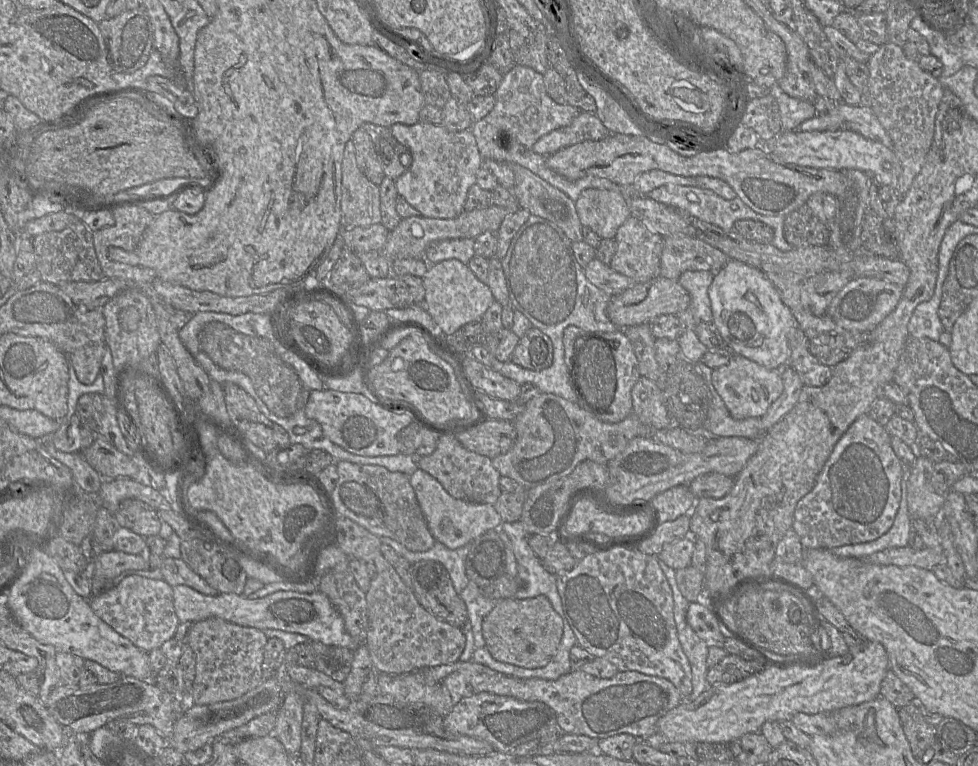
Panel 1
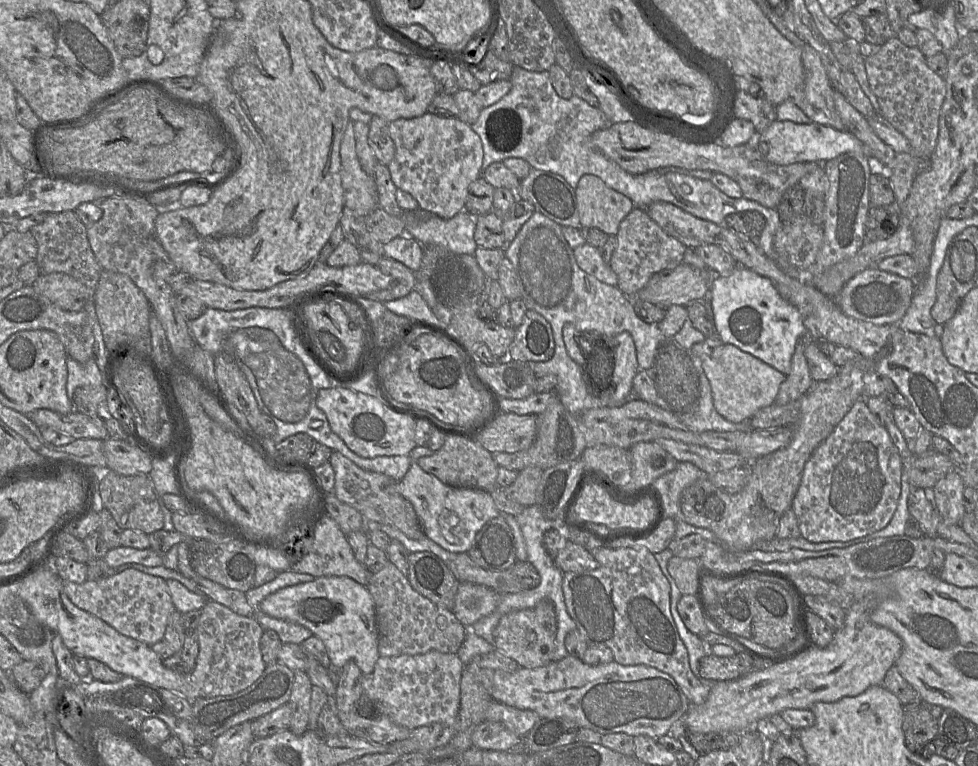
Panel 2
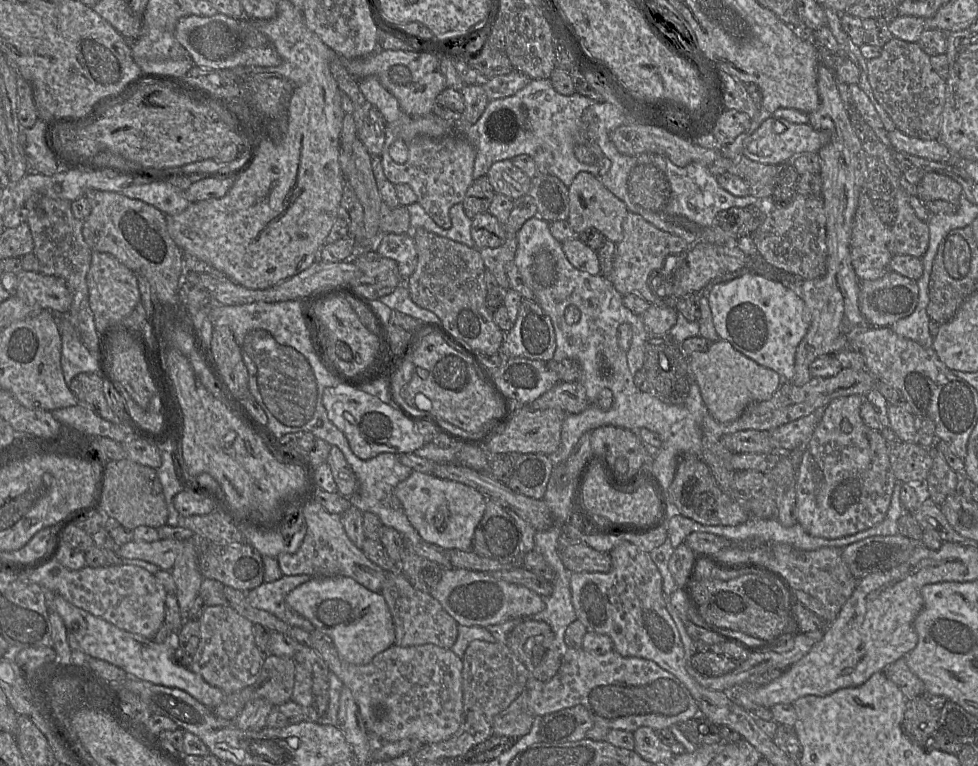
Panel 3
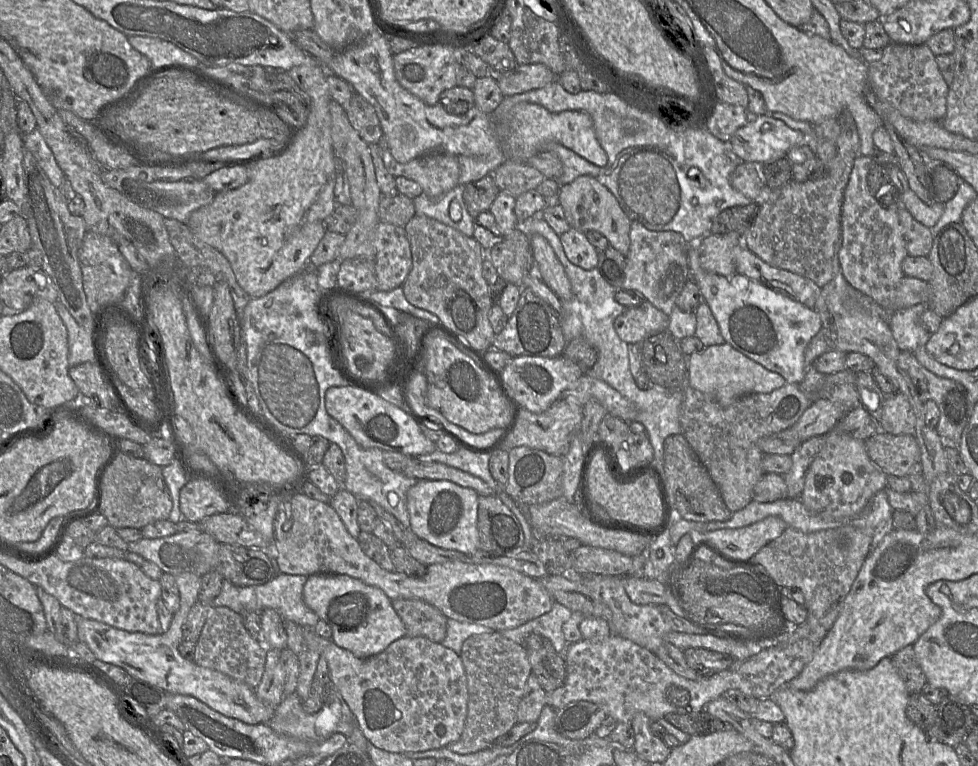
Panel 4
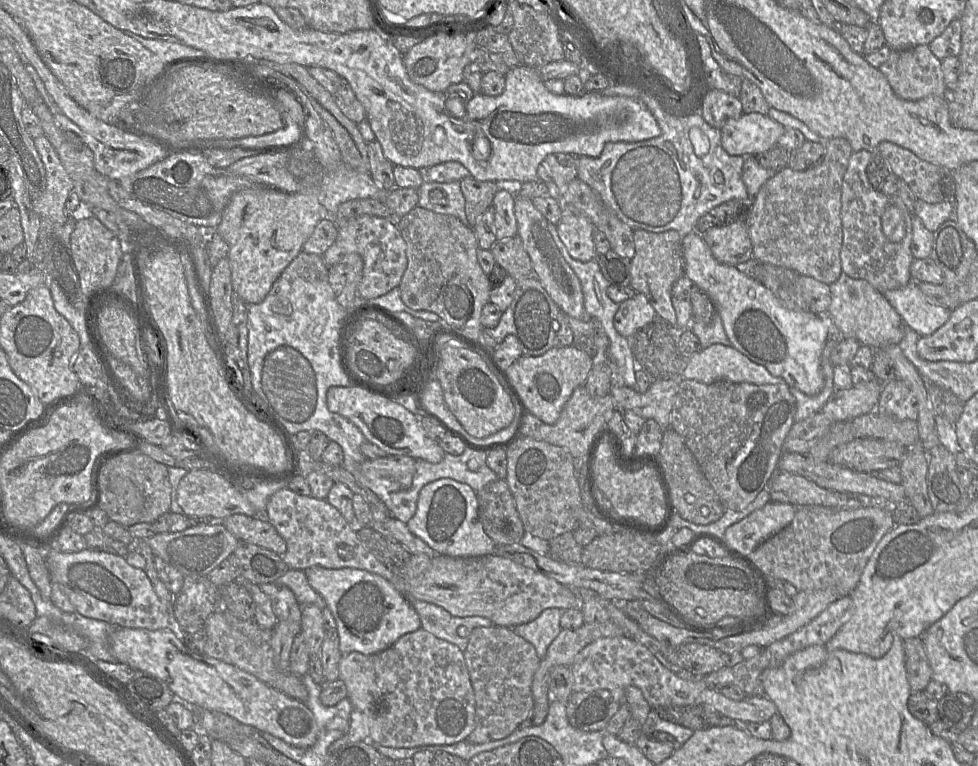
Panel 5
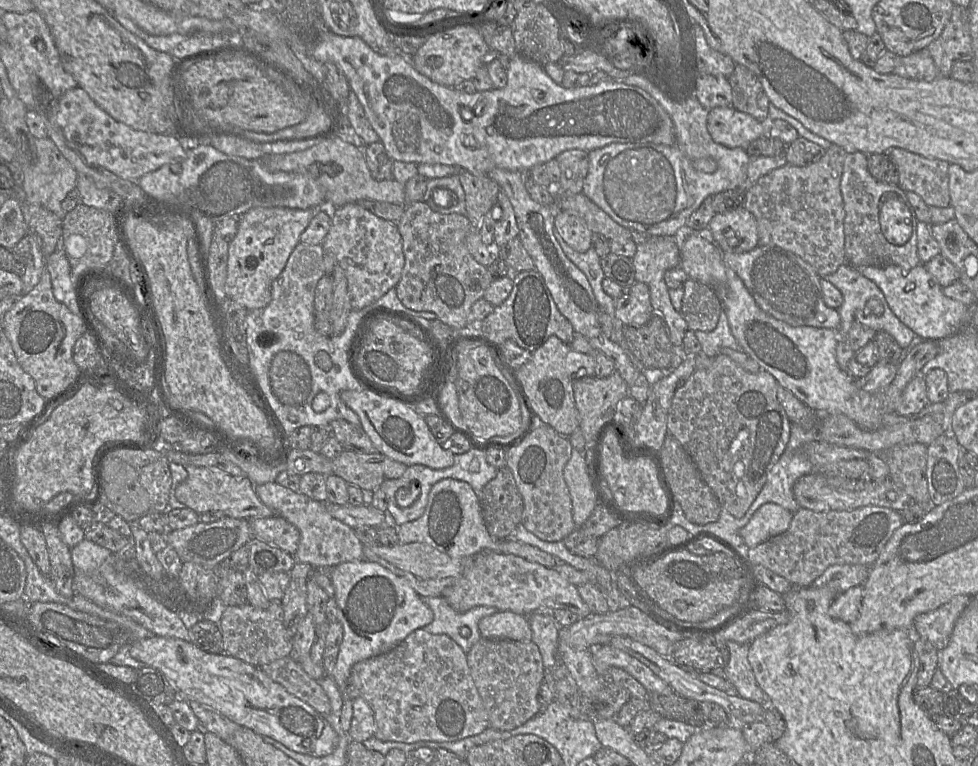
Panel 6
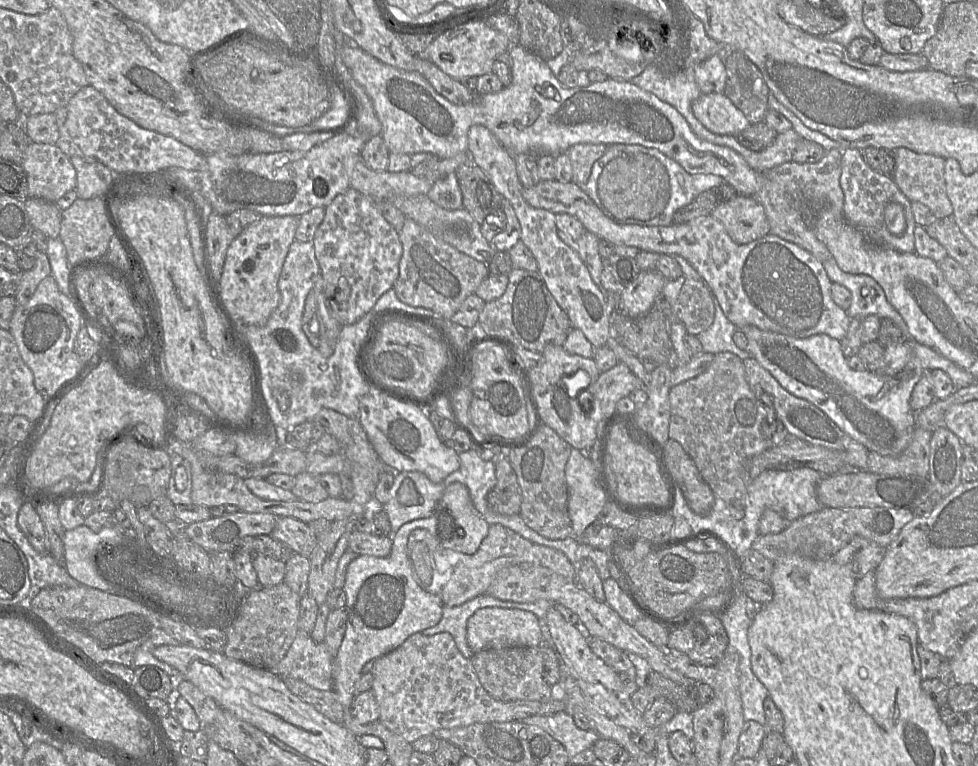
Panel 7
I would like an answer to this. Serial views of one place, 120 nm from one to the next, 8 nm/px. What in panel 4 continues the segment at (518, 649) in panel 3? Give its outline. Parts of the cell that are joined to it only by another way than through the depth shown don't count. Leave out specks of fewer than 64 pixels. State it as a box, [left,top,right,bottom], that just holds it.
[523,634,566,691]

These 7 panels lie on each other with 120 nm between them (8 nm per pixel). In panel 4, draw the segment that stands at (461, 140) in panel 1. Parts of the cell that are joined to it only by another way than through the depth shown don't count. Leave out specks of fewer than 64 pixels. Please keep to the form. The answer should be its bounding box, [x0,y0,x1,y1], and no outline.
[378,137,460,199]

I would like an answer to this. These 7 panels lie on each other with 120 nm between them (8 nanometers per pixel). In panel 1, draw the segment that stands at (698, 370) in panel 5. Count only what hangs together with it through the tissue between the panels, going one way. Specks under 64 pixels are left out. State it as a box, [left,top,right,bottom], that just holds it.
[712,354,783,419]

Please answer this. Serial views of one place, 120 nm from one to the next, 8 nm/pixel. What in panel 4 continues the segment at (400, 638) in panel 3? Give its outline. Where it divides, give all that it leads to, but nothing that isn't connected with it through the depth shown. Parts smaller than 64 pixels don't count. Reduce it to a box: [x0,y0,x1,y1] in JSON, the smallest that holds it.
[392,599,447,643]

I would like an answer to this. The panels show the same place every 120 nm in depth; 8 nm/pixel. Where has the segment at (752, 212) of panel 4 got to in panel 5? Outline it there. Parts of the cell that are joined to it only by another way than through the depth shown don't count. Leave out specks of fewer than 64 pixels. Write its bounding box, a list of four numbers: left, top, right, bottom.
[695,198,753,235]

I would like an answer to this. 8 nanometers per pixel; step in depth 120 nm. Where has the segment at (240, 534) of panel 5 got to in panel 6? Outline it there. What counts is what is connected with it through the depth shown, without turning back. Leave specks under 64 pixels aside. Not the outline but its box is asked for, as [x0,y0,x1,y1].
[247,515,300,555]

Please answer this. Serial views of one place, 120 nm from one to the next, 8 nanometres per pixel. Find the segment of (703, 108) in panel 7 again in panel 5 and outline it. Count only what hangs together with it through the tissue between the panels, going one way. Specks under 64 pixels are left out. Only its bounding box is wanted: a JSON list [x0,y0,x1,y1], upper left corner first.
[721,113,784,156]

